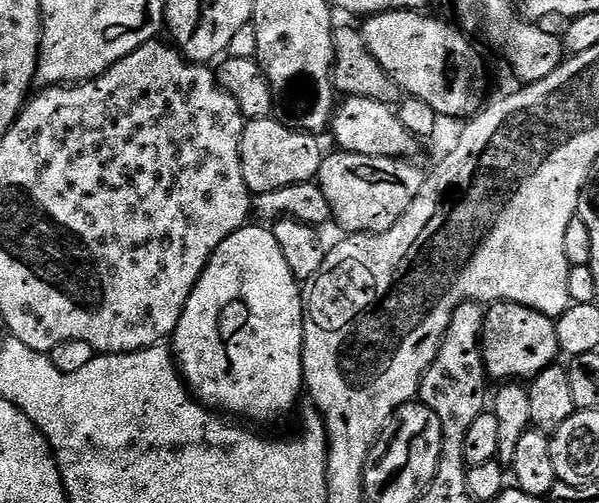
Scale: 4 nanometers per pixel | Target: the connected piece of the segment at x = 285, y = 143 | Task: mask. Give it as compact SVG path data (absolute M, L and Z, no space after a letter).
M277 118L249 121L242 135L242 165L244 182L248 182L251 193L280 190L284 186L314 180L324 155L324 149L318 145L318 140L317 135L297 132Z

